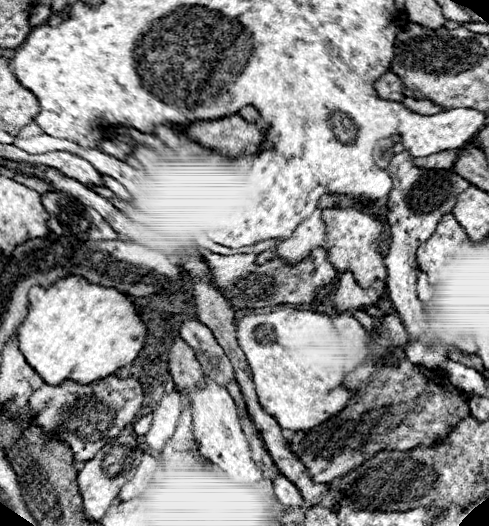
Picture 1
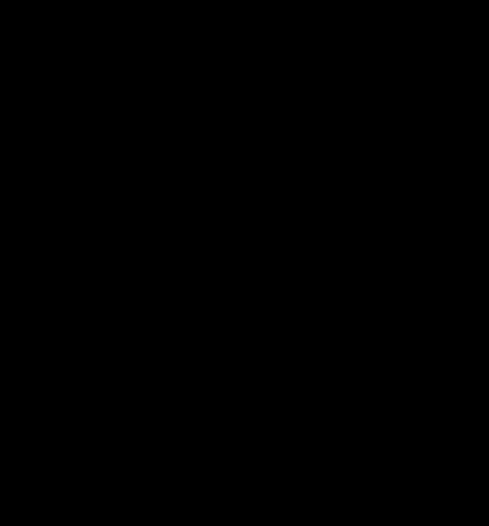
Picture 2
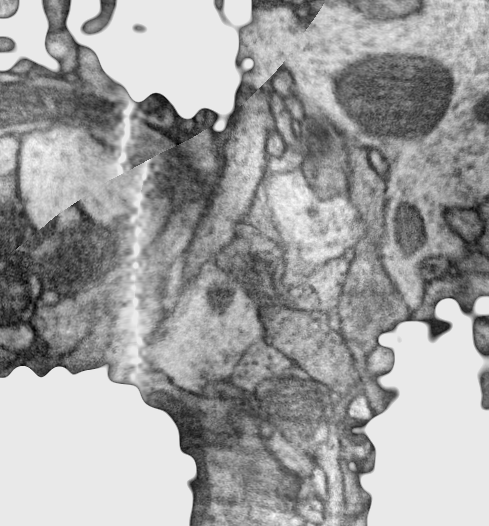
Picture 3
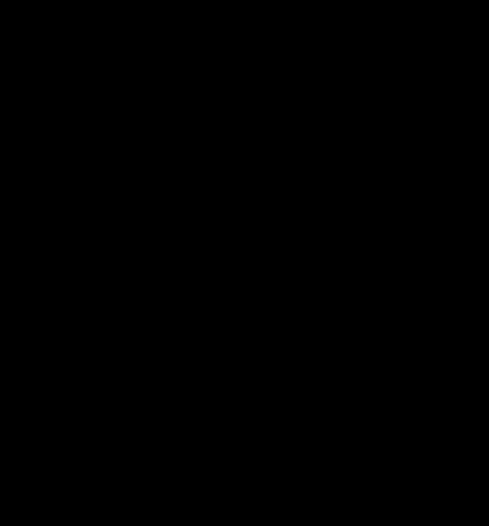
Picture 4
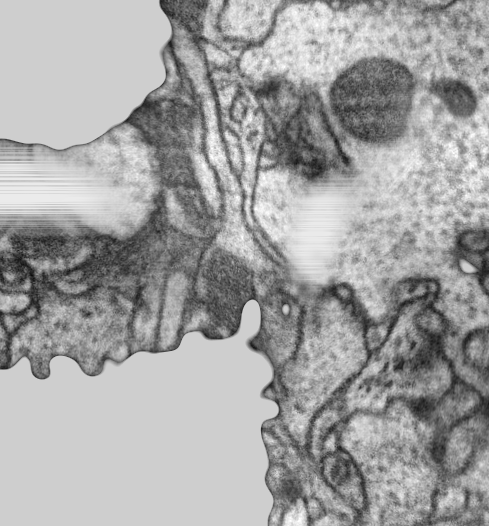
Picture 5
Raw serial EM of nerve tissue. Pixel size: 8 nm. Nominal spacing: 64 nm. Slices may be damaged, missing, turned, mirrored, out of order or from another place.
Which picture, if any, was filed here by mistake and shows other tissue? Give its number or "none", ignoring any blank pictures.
none

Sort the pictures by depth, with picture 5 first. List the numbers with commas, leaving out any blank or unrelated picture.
5, 1, 3

